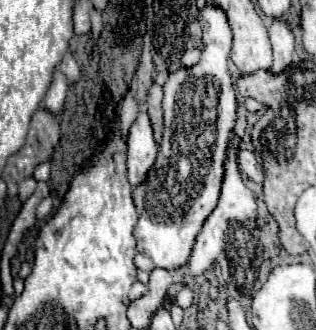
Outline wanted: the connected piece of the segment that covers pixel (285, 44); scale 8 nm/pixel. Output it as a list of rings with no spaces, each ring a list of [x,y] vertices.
[[[273,20],[273,24],[269,26],[269,38],[273,44],[273,66],[269,70],[281,72],[293,62],[293,34],[285,22]]]

